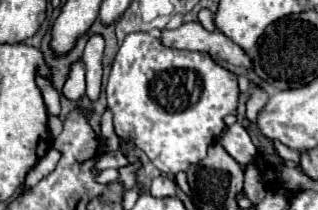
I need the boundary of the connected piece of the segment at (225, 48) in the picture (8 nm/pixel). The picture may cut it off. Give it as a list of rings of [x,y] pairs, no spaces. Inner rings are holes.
[[[198,22],[182,24],[176,30],[164,30],[160,42],[176,50],[206,52],[218,66],[224,66],[234,74],[244,74],[252,66],[248,54],[240,46],[236,46],[228,36],[224,36],[222,32],[208,32]]]

